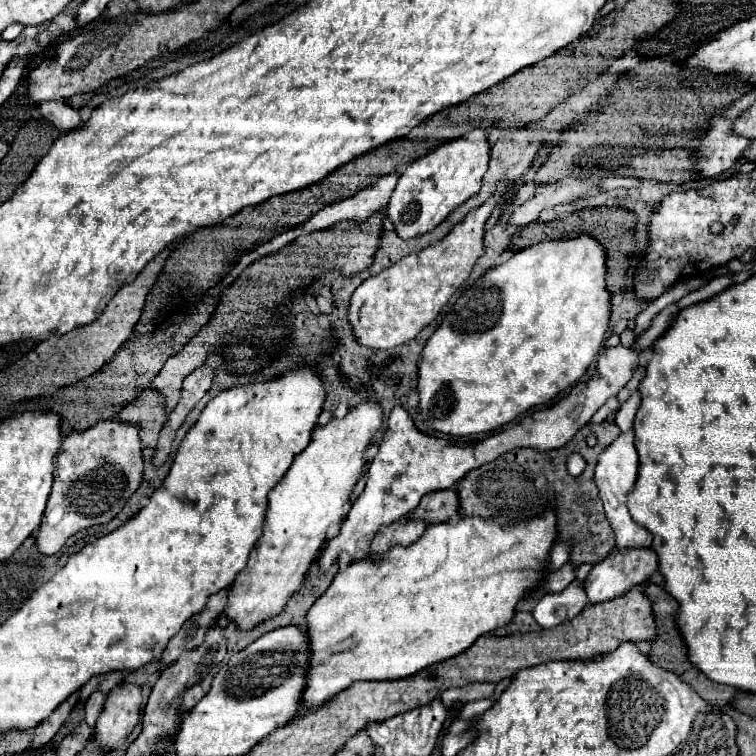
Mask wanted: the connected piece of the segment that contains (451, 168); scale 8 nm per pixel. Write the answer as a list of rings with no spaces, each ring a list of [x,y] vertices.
[[[473,129],[465,137],[443,143],[433,153],[413,161],[397,181],[397,187],[385,209],[387,219],[393,223],[401,239],[413,239],[433,231],[445,217],[455,211],[469,197],[479,193],[481,179],[489,163],[489,143],[485,129]]]

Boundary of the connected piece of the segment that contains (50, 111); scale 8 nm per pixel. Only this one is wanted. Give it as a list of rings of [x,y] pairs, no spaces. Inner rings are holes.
[[[47,101],[47,103],[41,103],[37,107],[41,111],[41,115],[53,123],[59,131],[67,133],[67,131],[75,131],[79,127],[83,127],[83,121],[79,117],[79,111],[71,109],[69,105],[65,105],[63,101]]]

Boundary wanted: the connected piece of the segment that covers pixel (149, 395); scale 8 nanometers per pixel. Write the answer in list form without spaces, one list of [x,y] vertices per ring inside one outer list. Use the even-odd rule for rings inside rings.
[[[145,389],[141,395],[127,403],[117,415],[121,423],[135,423],[139,425],[139,437],[145,447],[157,445],[157,435],[167,421],[167,413],[163,411],[163,397],[155,389]]]

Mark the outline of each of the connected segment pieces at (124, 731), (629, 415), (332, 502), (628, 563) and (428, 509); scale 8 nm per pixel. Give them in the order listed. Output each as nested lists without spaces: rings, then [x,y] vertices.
[[[117,685],[107,693],[103,713],[93,731],[101,751],[117,751],[125,745],[127,737],[141,721],[141,703],[141,689],[137,685]]]
[[[633,391],[631,397],[619,407],[619,411],[615,415],[615,423],[621,427],[621,431],[629,431],[633,427],[633,419],[639,409],[639,403],[641,403],[641,393]]]
[[[373,401],[359,403],[357,407],[349,409],[349,413],[343,419],[333,417],[323,429],[313,429],[311,443],[307,445],[307,449],[295,457],[291,469],[285,473],[279,485],[269,493],[263,535],[259,537],[255,549],[251,551],[247,567],[235,577],[235,583],[231,585],[227,595],[227,605],[223,609],[223,615],[227,617],[229,623],[235,623],[241,631],[251,631],[255,625],[261,625],[263,621],[279,615],[285,603],[305,587],[305,579],[317,557],[317,551],[325,543],[325,533],[329,525],[339,523],[343,519],[345,513],[343,505],[351,497],[351,489],[365,469],[363,453],[371,445],[371,437],[379,429],[381,429],[381,407]]]
[[[615,549],[599,561],[587,581],[585,591],[591,603],[609,601],[627,593],[631,587],[641,585],[657,571],[657,555],[653,549]]]
[[[451,487],[451,489],[439,489],[433,493],[427,493],[421,505],[411,515],[421,517],[427,523],[439,523],[439,521],[449,521],[457,517],[457,513],[459,513],[457,487]]]

